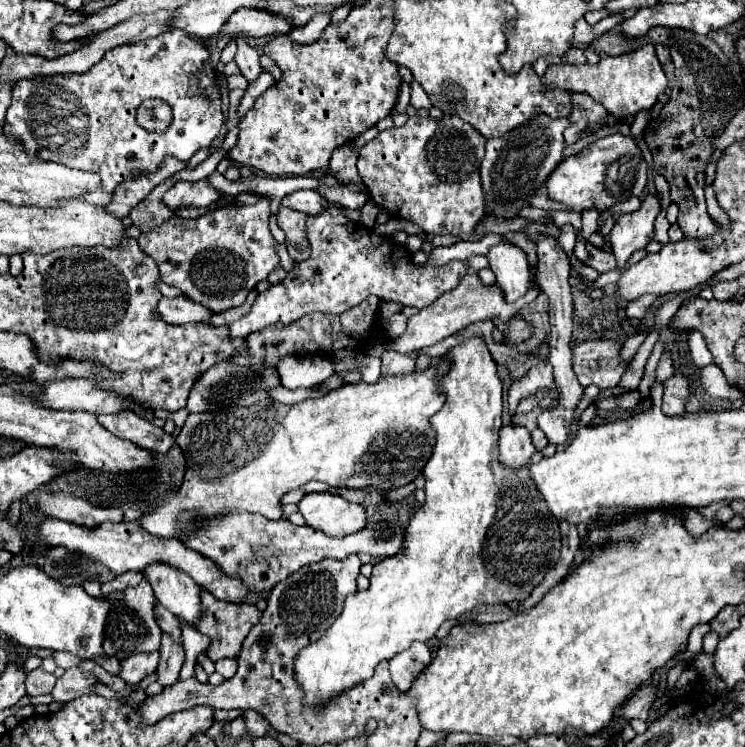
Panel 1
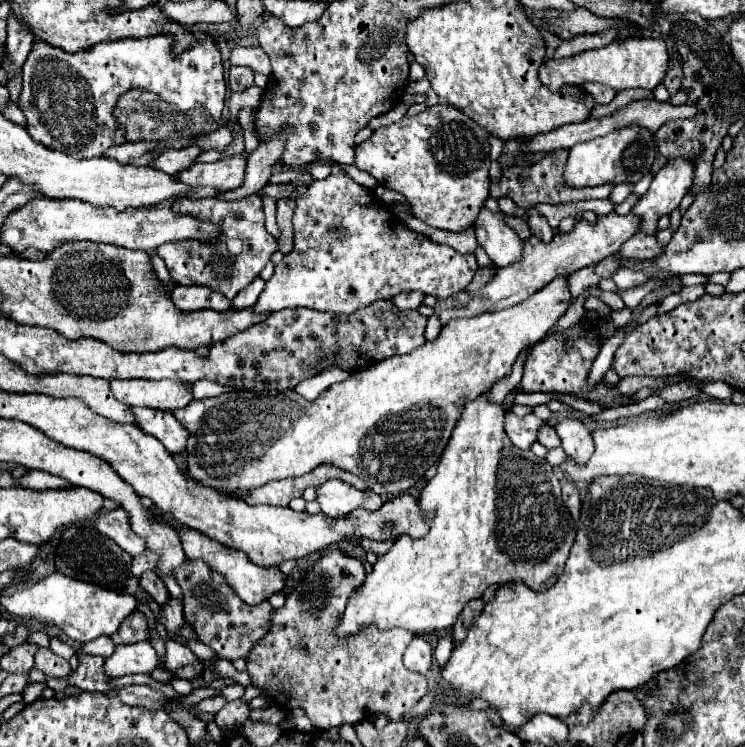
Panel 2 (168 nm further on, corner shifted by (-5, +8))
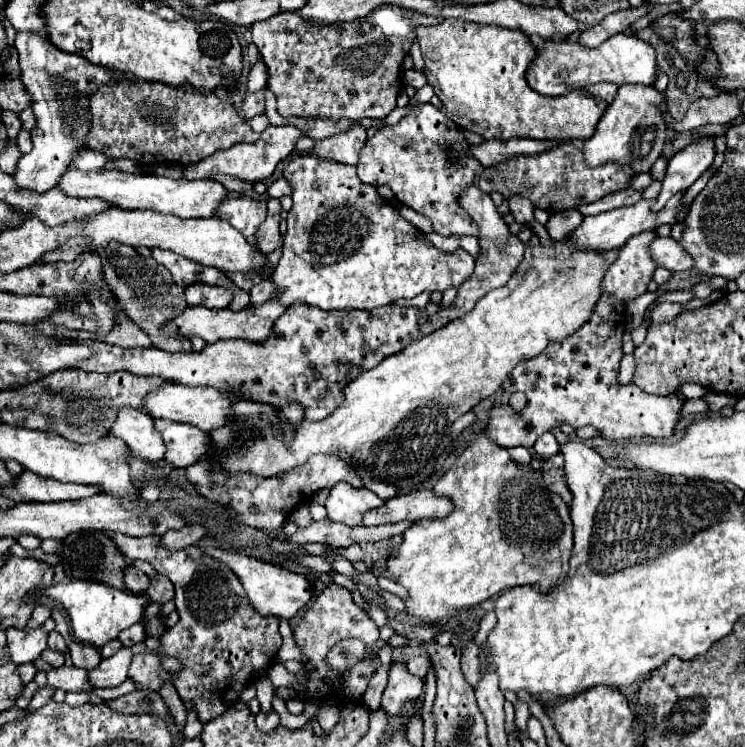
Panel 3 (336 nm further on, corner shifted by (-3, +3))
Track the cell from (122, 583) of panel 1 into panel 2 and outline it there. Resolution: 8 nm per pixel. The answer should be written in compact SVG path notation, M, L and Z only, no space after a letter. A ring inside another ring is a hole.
M142 553L142 555L134 557L134 569L132 569L132 573L134 573L136 577L140 577L140 575L142 575L146 569L154 569L154 567L156 567L156 563L158 563L156 555Z

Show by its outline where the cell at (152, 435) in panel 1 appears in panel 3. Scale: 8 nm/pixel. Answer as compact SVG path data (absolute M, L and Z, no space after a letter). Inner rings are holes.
M154 420L154 428L162 434L166 442L168 450L164 458L176 468L186 468L198 462L212 448L210 434L190 424L172 422L172 420Z

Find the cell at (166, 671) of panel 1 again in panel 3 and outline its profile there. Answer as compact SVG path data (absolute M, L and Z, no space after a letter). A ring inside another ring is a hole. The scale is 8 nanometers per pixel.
M156 574L154 578L150 578L150 584L148 584L148 588L144 590L144 594L146 594L152 602L166 604L170 598L174 598L174 586L172 586L172 582L170 582L166 576Z

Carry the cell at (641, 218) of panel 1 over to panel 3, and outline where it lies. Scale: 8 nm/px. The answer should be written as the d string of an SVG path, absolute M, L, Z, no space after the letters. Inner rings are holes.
M700 138L698 142L688 144L680 152L676 152L668 164L662 190L658 194L658 202L654 204L654 210L662 210L664 204L680 190L690 188L698 176L708 170L714 162L716 156L716 146L714 138Z

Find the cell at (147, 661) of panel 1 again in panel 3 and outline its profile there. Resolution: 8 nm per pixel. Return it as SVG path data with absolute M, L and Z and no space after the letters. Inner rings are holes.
M122 648L110 658L102 658L102 662L88 672L88 682L94 688L114 688L120 686L128 678L128 668L132 660L132 650Z

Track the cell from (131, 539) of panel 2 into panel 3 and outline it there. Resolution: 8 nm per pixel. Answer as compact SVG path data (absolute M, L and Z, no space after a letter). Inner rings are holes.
M114 534L112 540L124 556L150 562L156 572L168 576L176 588L174 600L180 620L160 638L160 648L132 658L130 680L136 684L136 690L158 692L164 682L172 682L184 706L192 706L202 724L224 714L240 698L244 686L254 680L256 672L276 662L282 646L278 632L280 620L274 616L260 616L250 604L238 576L198 546L170 552L160 548L162 538L156 534L142 538ZM160 656L176 658L182 664L182 670L176 674L164 670Z

